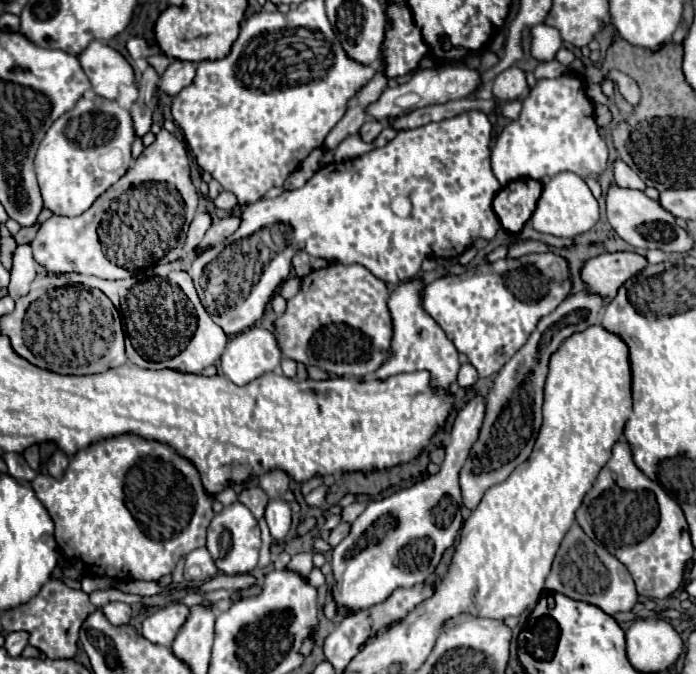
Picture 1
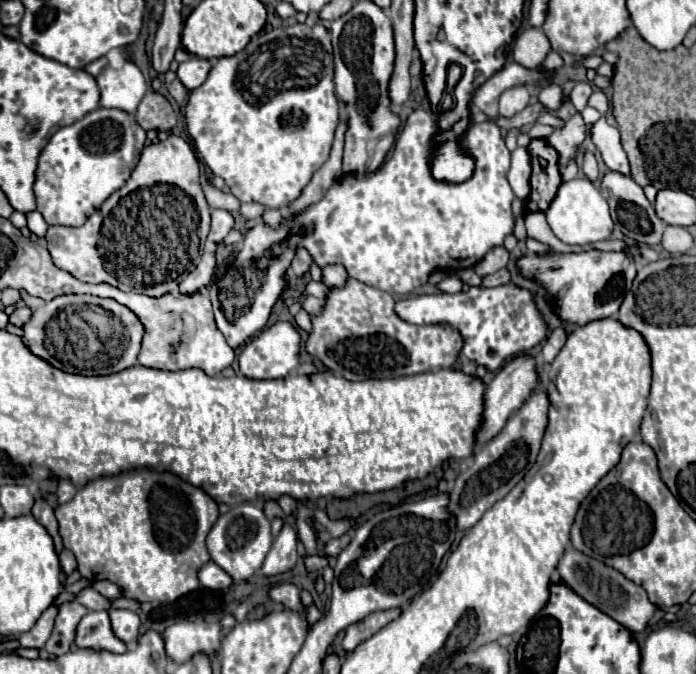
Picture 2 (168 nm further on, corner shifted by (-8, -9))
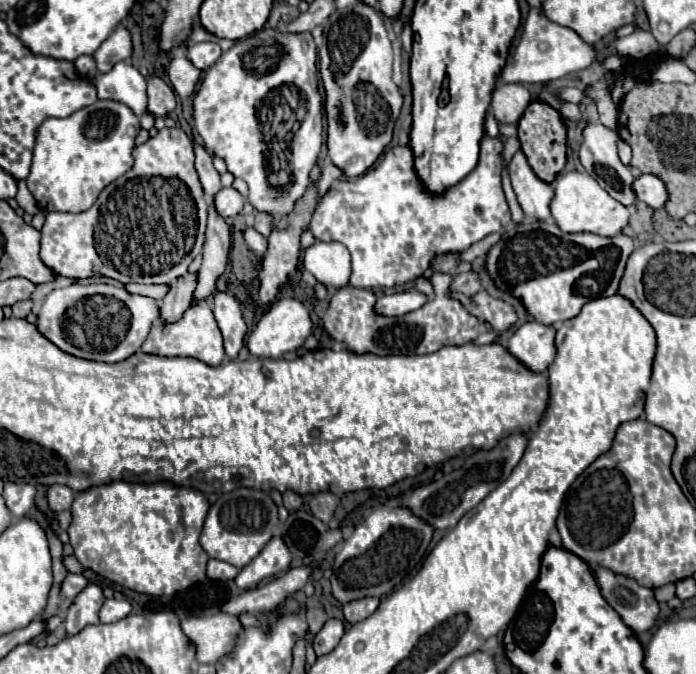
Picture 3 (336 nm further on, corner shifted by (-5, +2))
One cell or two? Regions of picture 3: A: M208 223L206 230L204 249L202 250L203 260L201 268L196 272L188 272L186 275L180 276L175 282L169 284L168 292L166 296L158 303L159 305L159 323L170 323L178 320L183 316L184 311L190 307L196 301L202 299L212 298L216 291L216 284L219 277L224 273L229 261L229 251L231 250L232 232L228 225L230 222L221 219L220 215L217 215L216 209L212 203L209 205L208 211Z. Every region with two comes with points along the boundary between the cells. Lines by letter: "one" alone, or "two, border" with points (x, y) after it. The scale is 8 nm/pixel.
A: two, border (197, 273), (197, 284), (192, 298), (193, 302)

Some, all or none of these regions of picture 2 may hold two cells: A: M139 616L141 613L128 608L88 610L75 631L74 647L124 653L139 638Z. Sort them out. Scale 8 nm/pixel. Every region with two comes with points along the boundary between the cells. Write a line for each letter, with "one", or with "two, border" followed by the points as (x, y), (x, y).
A: two, border (108, 610), (107, 614), (112, 632), (128, 645)

